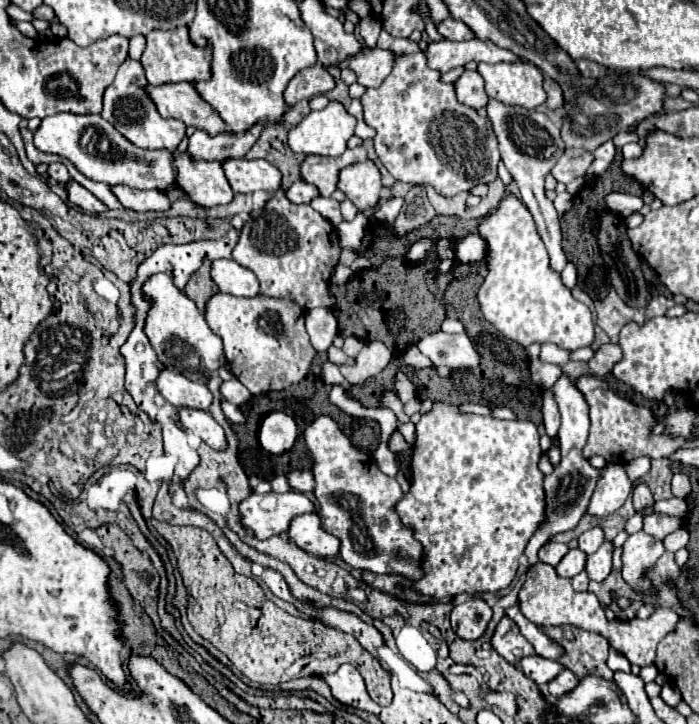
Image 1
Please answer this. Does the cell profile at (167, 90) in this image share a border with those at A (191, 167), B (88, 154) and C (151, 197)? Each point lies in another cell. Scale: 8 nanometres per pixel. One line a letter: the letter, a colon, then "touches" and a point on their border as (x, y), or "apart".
A: apart
B: apart
C: apart

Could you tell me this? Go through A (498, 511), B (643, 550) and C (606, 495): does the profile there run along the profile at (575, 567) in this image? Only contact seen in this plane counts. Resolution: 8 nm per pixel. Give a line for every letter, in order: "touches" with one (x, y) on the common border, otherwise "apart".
A: apart
B: apart
C: apart

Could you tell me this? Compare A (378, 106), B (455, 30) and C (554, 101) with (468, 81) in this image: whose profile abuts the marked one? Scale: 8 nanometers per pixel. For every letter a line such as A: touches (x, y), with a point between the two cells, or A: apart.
A: touches (460, 101)
B: apart
C: apart

